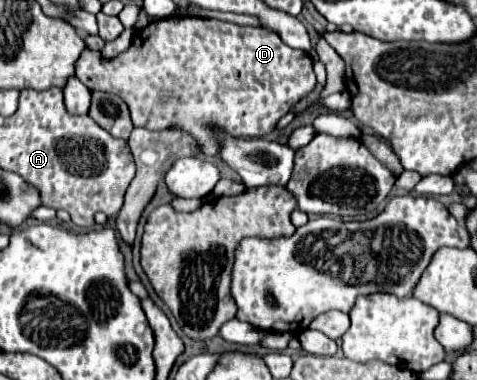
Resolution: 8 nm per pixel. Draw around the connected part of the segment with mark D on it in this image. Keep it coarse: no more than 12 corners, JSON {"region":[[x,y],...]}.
{"region":[[150,22],[90,90],[136,128],[260,138],[316,86],[264,26]]}

